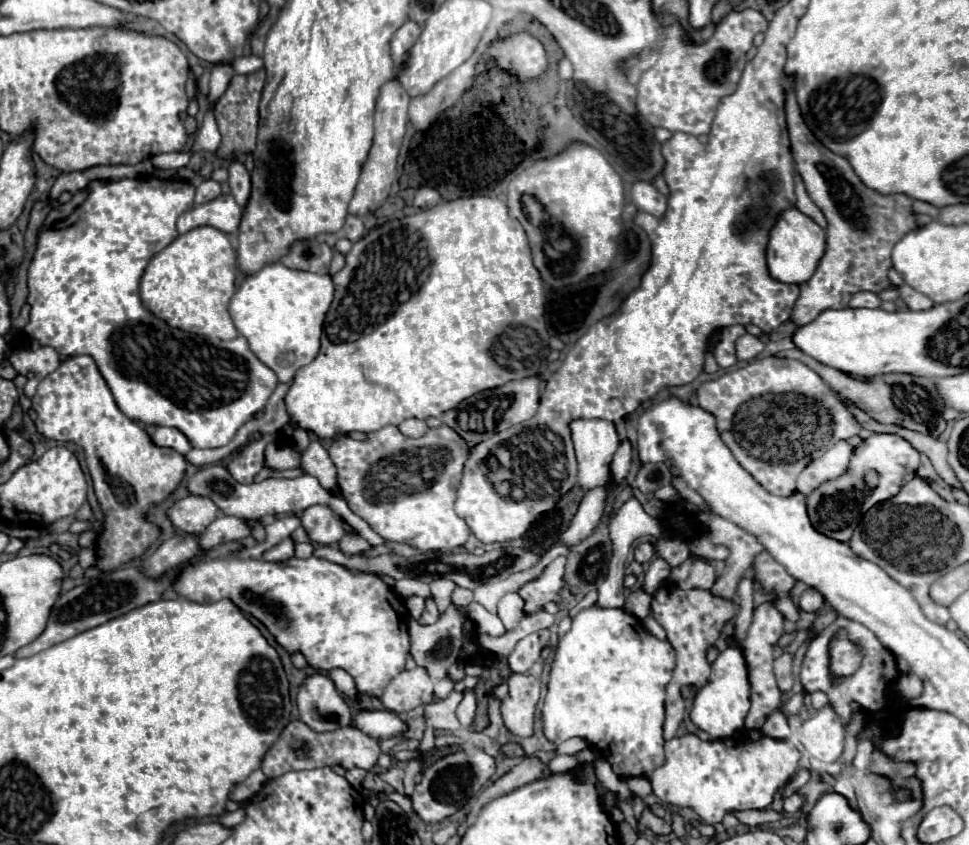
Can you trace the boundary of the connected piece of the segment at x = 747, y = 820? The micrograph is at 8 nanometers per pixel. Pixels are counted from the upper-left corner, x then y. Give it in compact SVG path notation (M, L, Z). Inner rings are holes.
M739 810L739 812L731 812L735 818L739 818L743 824L750 828L757 828L759 822L767 822L767 820L780 820L783 814L774 810Z

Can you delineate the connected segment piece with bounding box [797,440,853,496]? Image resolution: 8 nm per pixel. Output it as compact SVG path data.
M839 440L831 450L827 450L821 458L815 458L809 462L809 466L799 474L797 478L797 492L811 494L821 482L827 482L829 478L837 478L847 470L849 458L853 448L847 440Z

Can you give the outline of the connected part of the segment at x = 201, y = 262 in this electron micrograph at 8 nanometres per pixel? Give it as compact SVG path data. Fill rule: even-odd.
M201 226L177 236L165 250L153 256L141 278L141 300L149 312L173 328L233 340L237 328L227 308L235 294L235 278L237 252L231 248L227 234L213 226Z

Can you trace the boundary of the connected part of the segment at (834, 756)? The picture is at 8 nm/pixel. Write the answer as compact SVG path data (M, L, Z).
M831 704L815 710L801 726L801 744L821 762L839 760L843 742L843 726Z

